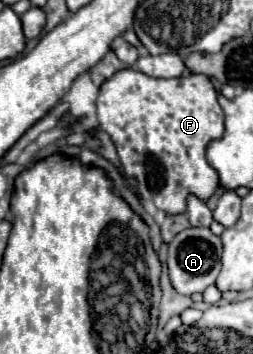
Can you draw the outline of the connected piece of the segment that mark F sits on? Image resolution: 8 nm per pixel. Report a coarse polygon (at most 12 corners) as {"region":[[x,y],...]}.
{"region":[[120,69],[90,133],[166,215],[208,201],[224,111],[206,75]]}

